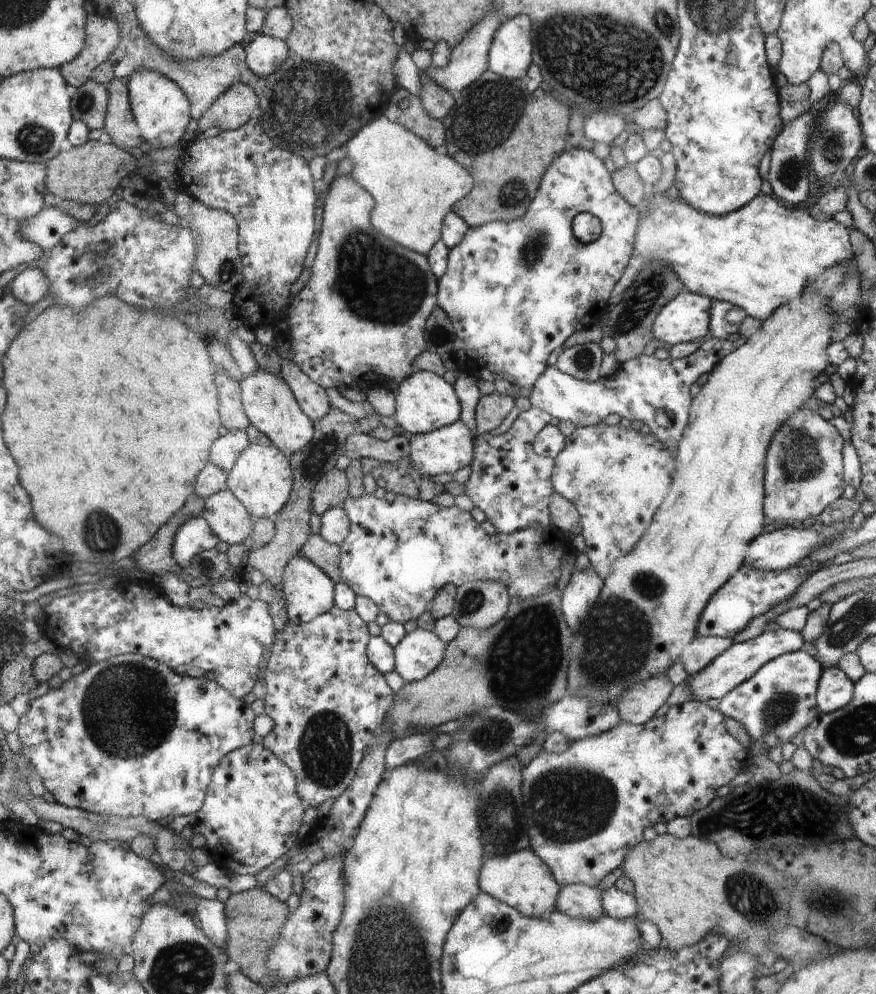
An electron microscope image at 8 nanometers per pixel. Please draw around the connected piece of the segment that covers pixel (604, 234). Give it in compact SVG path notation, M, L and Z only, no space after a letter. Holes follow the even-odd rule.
M569 146L564 156L556 156L556 164L547 169L544 188L540 188L540 196L535 196L532 212L524 220L494 221L470 228L463 242L449 249L447 269L438 278L438 306L450 317L457 336L452 352L455 368L494 384L498 394L514 400L521 396L522 388L535 386L547 370L546 358L552 350L559 350L571 334L607 317L611 309L608 296L630 264L638 224L638 210L620 196L593 151ZM580 213L593 214L601 222L600 236L594 242L584 244L574 236L572 223Z

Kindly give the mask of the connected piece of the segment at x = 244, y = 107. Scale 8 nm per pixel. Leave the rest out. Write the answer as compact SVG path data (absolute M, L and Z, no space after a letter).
M242 82L232 84L215 102L215 106L198 122L201 133L210 128L220 128L222 131L237 130L246 124L254 110L258 110L257 93L251 85Z

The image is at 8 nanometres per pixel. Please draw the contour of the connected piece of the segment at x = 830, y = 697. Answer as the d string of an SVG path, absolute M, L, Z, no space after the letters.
M826 668L819 684L820 712L831 713L846 707L854 698L854 690L855 683L840 668Z

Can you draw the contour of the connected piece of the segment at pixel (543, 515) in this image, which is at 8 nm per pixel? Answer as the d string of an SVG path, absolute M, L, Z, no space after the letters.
M531 407L511 419L512 426L504 434L483 433L476 437L475 462L470 464L471 475L464 493L478 506L498 533L511 535L532 526L550 525L548 496L554 492L552 483L555 462L552 457L540 456L533 448L533 440L546 427L551 415Z

